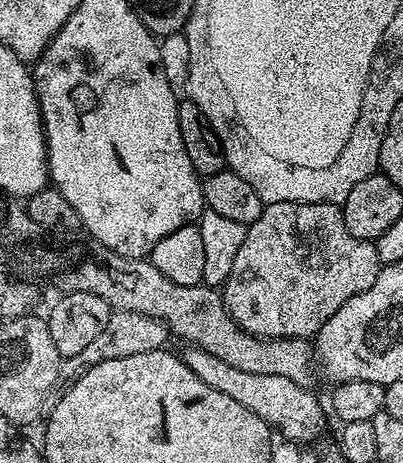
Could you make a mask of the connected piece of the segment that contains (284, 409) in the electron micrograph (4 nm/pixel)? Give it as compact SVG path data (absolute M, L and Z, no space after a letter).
M190 346L184 347L181 355L185 366L189 366L189 370L193 370L193 374L197 374L197 378L201 378L201 382L205 382L205 386L213 386L213 390L221 390L221 394L225 394L229 398L234 398L238 404L245 406L249 410L253 410L253 414L257 414L257 418L261 418L276 433L279 432L284 441L287 442L311 442L307 440L315 440L323 432L323 412L325 416L325 408L319 405L319 400L314 396L311 388L297 386L297 382L289 382L289 378L280 378L277 374L249 374L249 370L237 370L237 366L229 366L229 362L221 362L221 358L208 354L200 348Z

